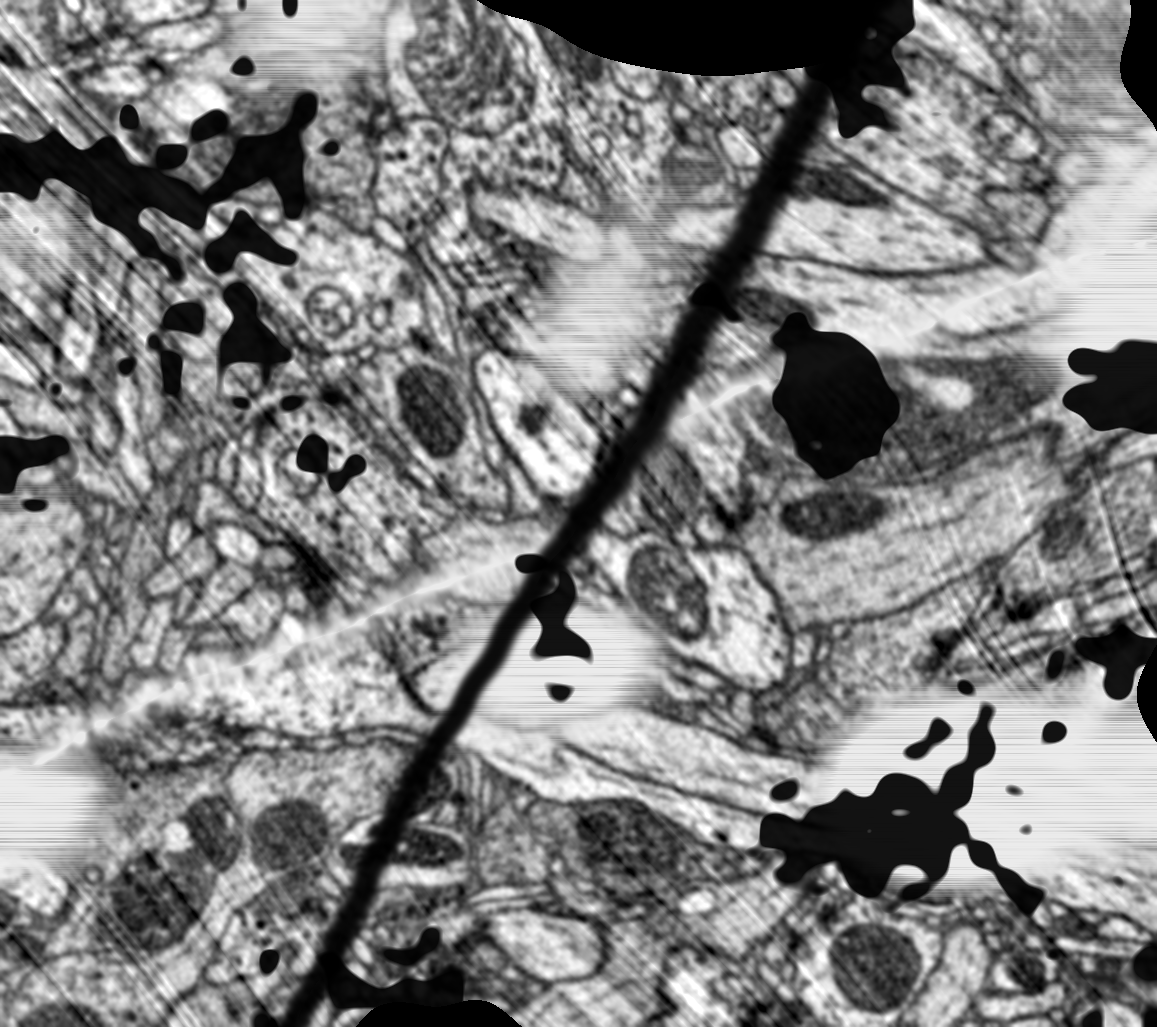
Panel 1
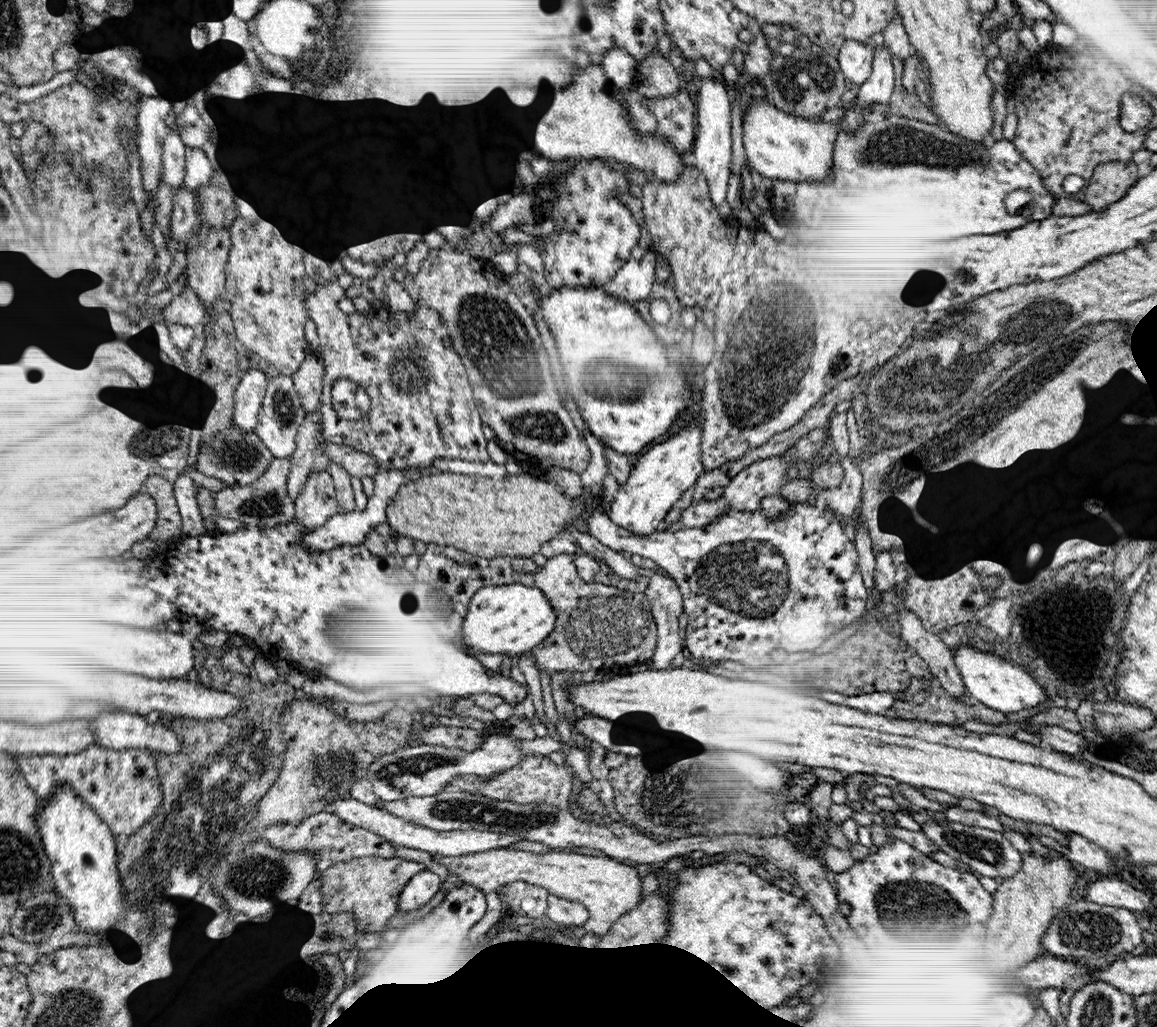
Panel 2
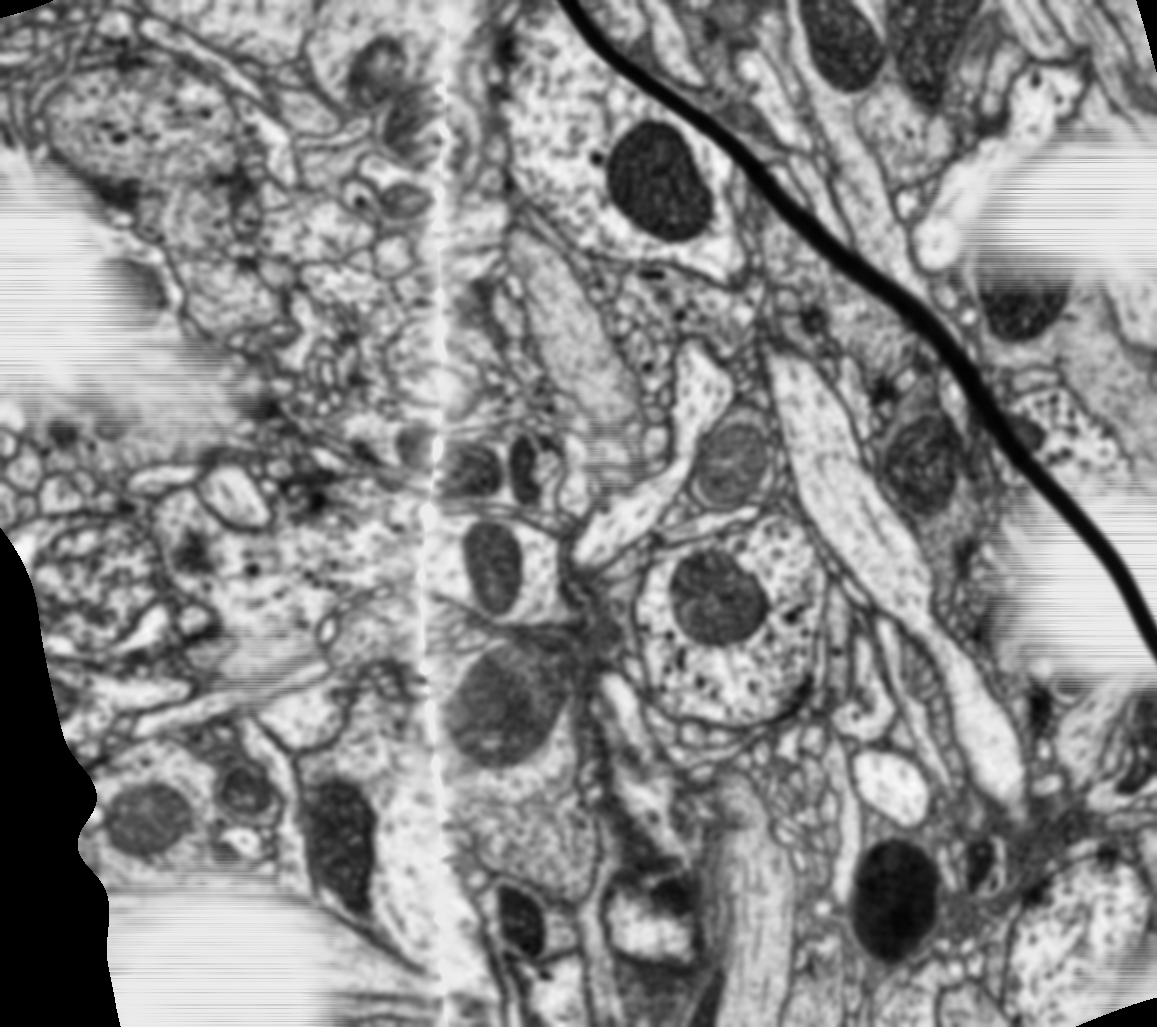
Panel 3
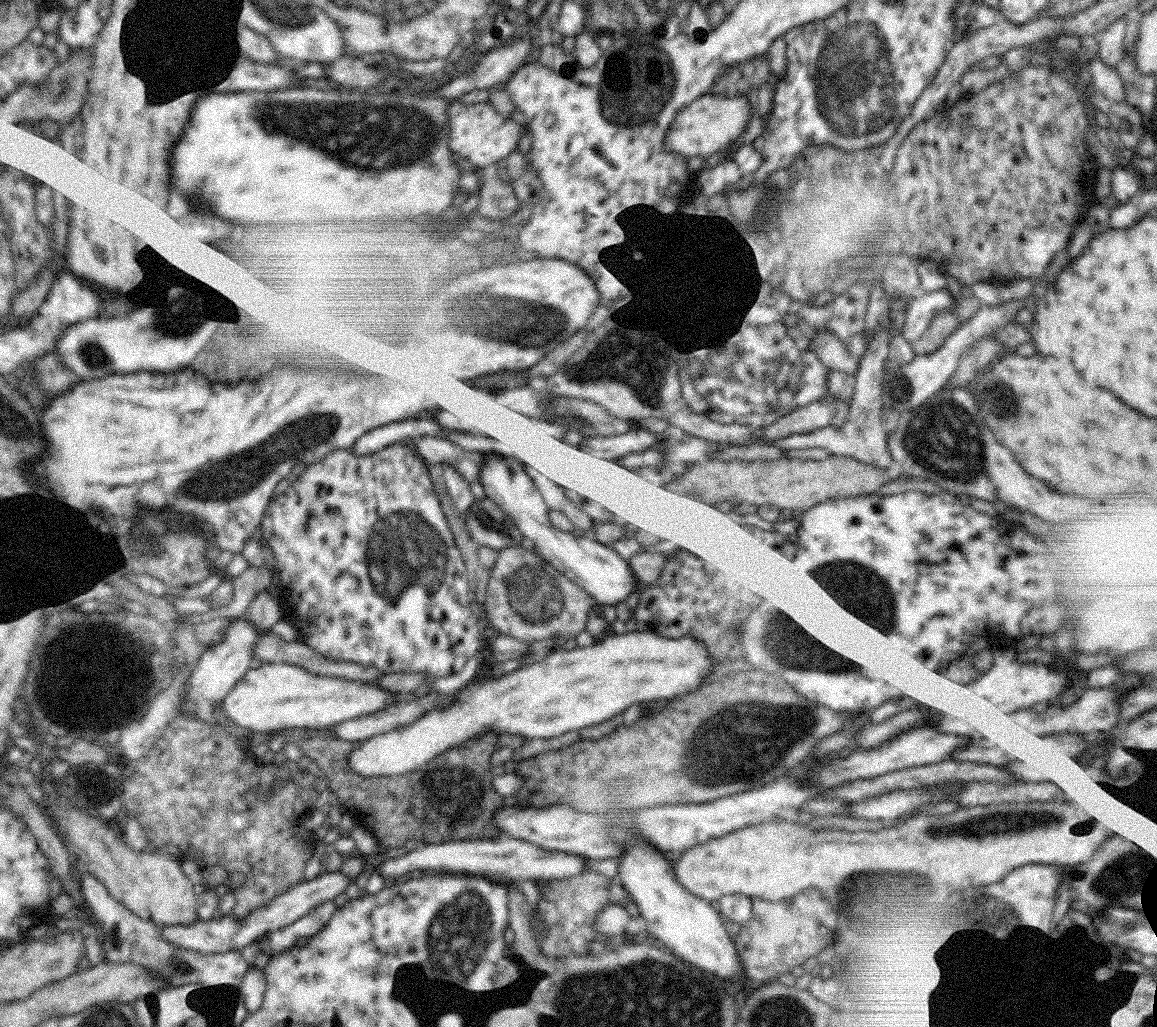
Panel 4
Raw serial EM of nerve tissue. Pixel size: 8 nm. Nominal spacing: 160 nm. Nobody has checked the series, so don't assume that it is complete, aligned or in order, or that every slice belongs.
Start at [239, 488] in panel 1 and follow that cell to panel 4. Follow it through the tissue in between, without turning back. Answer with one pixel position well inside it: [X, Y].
[832, 353]

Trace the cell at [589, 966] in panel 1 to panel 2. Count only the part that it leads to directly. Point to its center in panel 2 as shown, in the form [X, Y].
[610, 889]

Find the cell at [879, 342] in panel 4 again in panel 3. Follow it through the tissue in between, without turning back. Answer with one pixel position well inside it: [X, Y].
[487, 218]

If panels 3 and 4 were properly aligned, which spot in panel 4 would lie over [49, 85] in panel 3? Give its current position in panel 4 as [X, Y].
[1070, 111]

